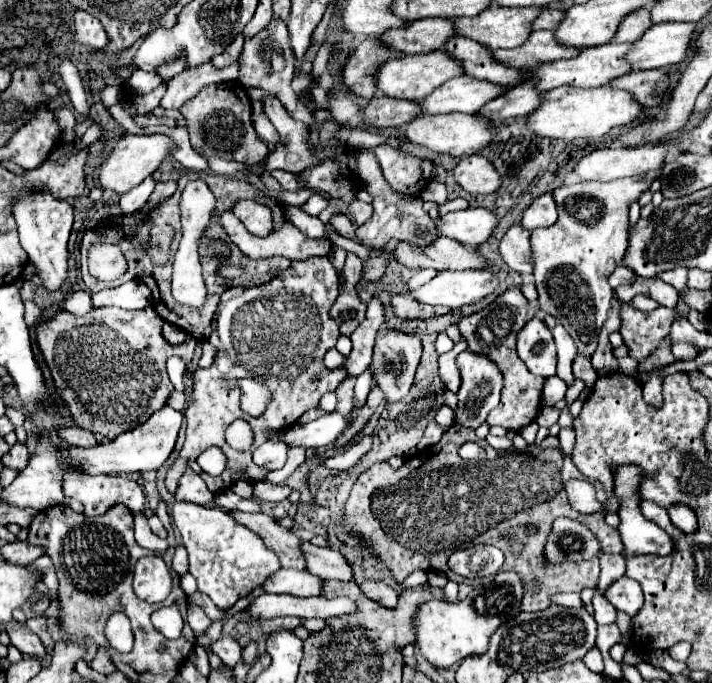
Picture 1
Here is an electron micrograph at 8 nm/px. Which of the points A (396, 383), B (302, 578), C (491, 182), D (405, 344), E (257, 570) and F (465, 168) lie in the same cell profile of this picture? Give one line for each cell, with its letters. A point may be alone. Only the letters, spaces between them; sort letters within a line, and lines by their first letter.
A D
B
C F
E

